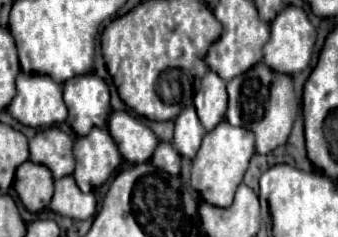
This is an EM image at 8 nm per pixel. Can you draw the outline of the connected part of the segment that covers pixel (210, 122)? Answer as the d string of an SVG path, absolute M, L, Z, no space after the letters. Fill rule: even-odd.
M205 73L201 89L195 95L195 109L207 131L211 131L223 119L227 111L227 91L225 81L217 73Z

